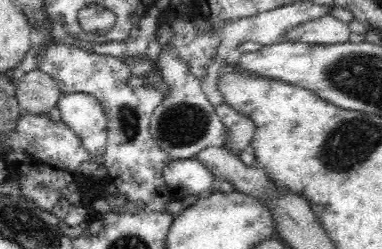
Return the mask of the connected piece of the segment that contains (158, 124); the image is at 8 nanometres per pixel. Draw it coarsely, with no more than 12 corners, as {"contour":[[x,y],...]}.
{"contour":[[174,55],[149,127],[174,159],[222,147],[225,124]]}

